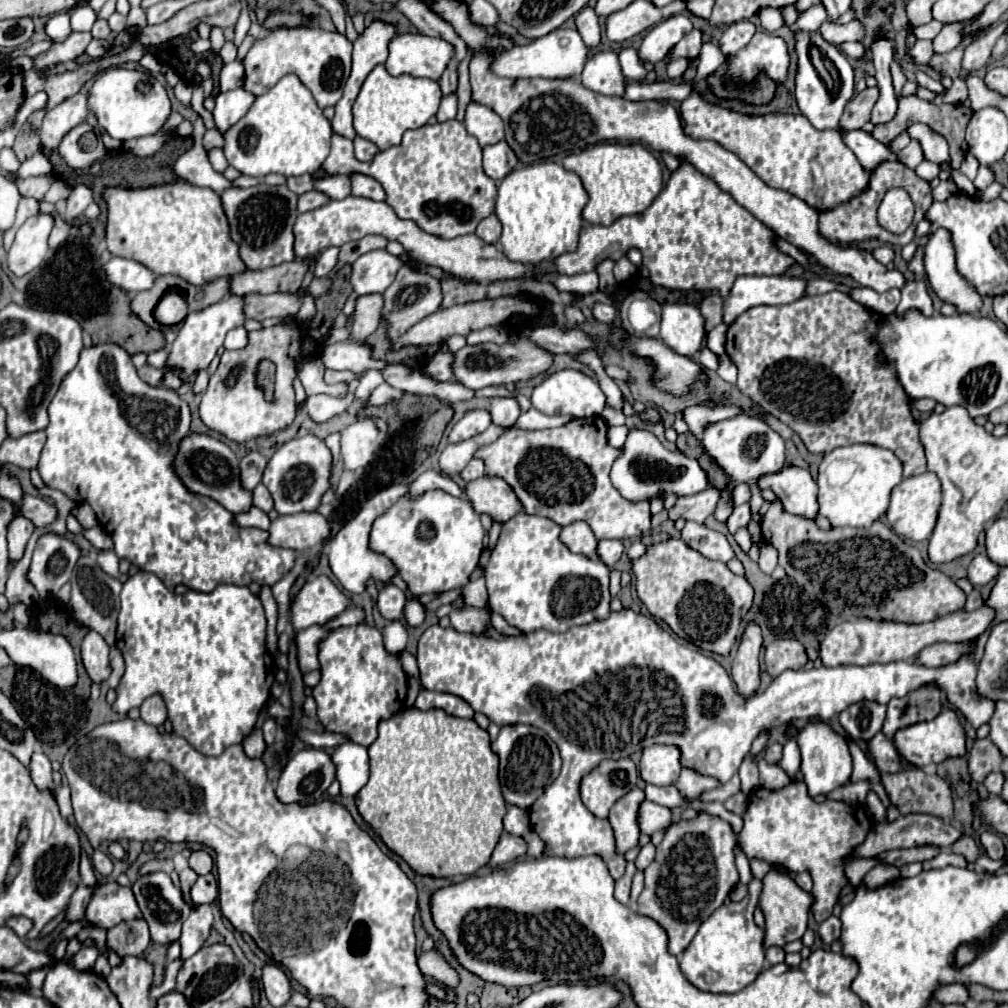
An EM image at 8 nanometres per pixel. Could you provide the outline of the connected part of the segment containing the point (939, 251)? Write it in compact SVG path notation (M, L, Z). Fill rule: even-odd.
M936 231L926 245L924 253L926 275L932 289L946 303L954 303L958 311L974 313L982 305L982 297L960 279L954 265L952 241L948 239L948 231Z

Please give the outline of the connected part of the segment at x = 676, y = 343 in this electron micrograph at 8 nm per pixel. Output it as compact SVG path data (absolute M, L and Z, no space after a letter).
M674 303L662 307L660 339L672 347L678 355L692 357L702 349L704 341L704 319L694 305Z

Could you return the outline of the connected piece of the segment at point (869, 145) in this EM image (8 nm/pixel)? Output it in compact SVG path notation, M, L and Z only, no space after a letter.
M858 129L858 131L850 131L848 135L844 135L844 131L840 131L840 135L842 135L844 143L854 151L860 165L866 171L874 171L882 163L896 159L892 151L888 147L884 147L880 141L872 139L870 133L864 133Z

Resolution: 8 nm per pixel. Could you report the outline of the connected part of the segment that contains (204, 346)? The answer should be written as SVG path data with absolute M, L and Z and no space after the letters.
M228 295L220 303L214 303L212 307L208 307L208 309L204 309L200 313L190 313L182 323L182 327L180 327L180 331L176 335L176 341L172 343L172 349L170 349L168 359L166 359L166 367L168 369L178 369L180 379L188 379L194 373L200 373L200 371L208 369L210 361L216 357L216 351L224 343L224 335L230 329L244 323L242 301L244 301L242 297Z

